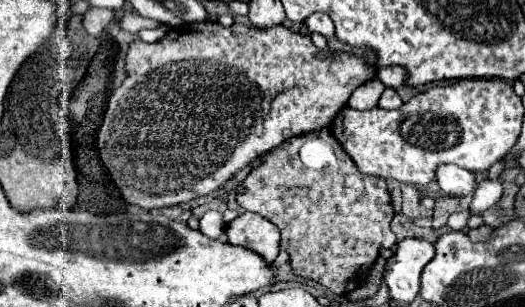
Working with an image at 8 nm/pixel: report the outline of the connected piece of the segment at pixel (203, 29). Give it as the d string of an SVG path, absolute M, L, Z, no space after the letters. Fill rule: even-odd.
M202 21L174 27L162 41L156 43L136 39L128 47L124 69L126 79L110 95L102 127L98 131L100 159L112 175L124 201L144 209L160 209L208 195L222 187L236 171L244 169L254 157L268 153L278 143L328 127L336 113L346 105L350 93L358 85L376 78L378 68L348 53L319 51L312 45L310 37L294 33L282 25L262 31L238 23L222 27L220 23ZM292 87L306 87L310 97L292 99L292 111L290 101L286 101L288 107L284 107L284 119L272 117L270 123L266 123L266 117L270 115L270 101L274 101L282 89L286 91Z

